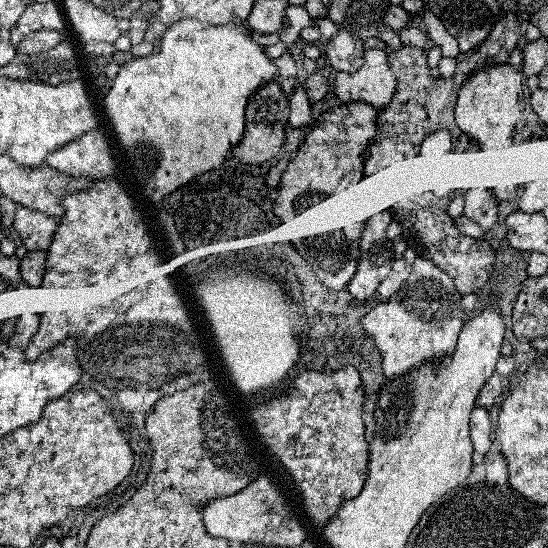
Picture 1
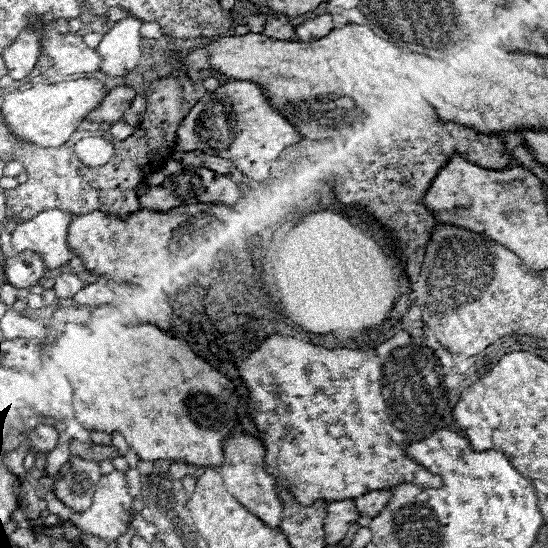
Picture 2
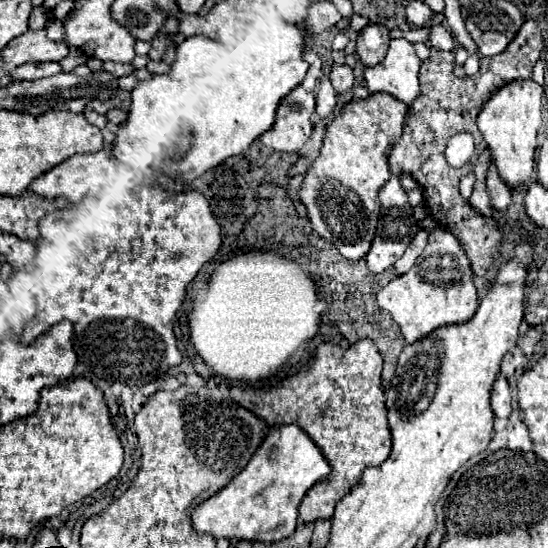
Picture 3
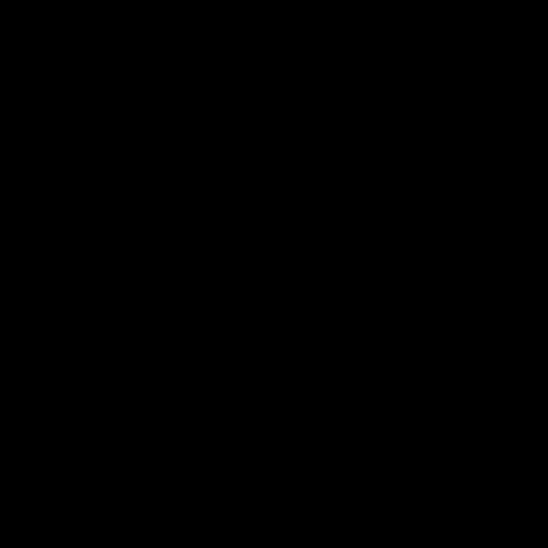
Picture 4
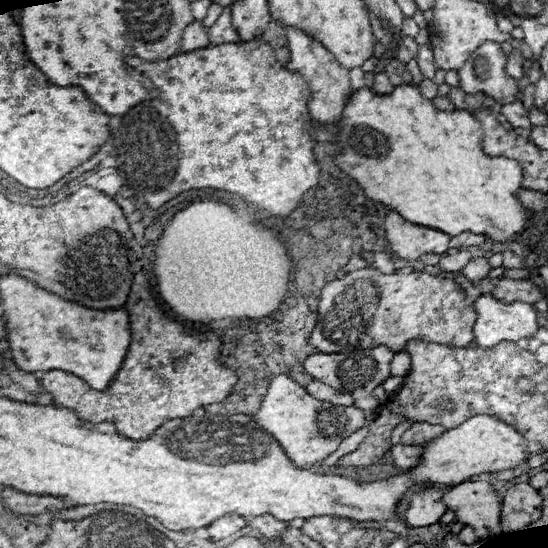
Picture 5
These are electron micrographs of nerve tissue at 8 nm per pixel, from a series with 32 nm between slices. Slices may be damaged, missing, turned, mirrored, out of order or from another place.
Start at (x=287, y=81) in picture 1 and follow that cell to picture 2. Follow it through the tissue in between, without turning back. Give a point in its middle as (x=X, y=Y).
(x=60, y=315)

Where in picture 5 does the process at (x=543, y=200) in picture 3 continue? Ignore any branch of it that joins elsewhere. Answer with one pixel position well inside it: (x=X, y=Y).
(x=428, y=507)

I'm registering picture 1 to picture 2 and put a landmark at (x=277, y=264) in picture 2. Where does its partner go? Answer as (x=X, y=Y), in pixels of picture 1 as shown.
(x=257, y=287)

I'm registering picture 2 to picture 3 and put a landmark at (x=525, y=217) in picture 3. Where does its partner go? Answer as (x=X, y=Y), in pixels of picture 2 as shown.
(x=135, y=66)

